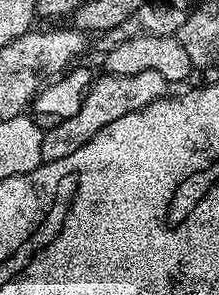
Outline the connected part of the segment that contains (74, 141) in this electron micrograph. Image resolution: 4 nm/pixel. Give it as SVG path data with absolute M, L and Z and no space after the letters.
M136 72L136 76L116 76L115 74L103 73L95 77L90 90L84 96L84 104L76 116L68 116L60 124L45 131L43 144L40 146L43 162L52 160L64 160L64 156L72 156L76 148L84 148L100 128L108 128L112 120L120 120L120 116L128 116L128 112L136 112L156 100L167 97L171 93L172 83L164 80L157 72Z

